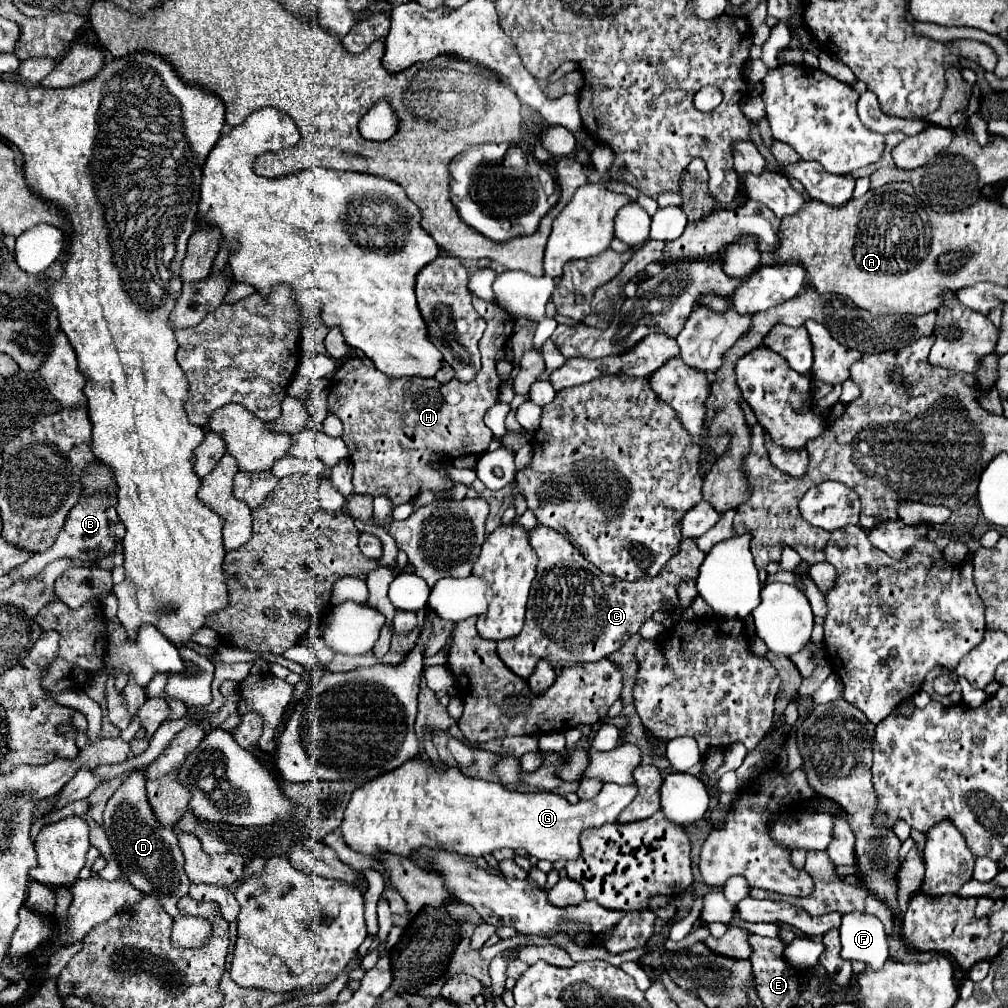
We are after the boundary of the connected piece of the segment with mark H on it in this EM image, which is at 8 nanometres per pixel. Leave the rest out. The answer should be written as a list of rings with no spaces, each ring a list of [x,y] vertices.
[[[473,297],[473,307],[479,311],[479,315],[487,321],[487,329],[481,337],[481,355],[483,355],[483,367],[477,373],[477,377],[471,383],[461,383],[457,379],[451,379],[445,385],[439,385],[435,379],[391,379],[385,373],[377,371],[371,359],[367,357],[351,357],[345,359],[345,363],[339,365],[339,369],[333,375],[329,397],[327,397],[327,409],[331,415],[337,415],[343,423],[343,441],[349,447],[349,461],[353,463],[353,485],[355,493],[359,495],[371,495],[371,497],[389,497],[393,505],[407,503],[411,497],[415,497],[421,491],[431,491],[439,499],[447,501],[451,499],[451,491],[455,483],[440,477],[431,471],[431,455],[445,455],[445,457],[463,457],[463,455],[481,455],[489,449],[493,441],[491,429],[483,423],[483,415],[497,403],[499,395],[499,375],[495,371],[495,363],[499,359],[499,353],[503,353],[507,339],[513,335],[513,319],[497,307],[497,303],[487,303],[479,297]]]

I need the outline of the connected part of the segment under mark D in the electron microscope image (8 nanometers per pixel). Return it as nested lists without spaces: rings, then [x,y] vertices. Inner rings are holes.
[[[141,769],[131,771],[131,775],[107,801],[107,807],[103,811],[103,829],[113,845],[115,855],[119,857],[123,877],[129,879],[145,895],[163,897],[159,901],[175,921],[175,917],[181,915],[177,903],[187,895],[191,882],[183,869],[183,853],[177,845],[175,831],[161,827],[153,815],[145,793],[145,775]]]

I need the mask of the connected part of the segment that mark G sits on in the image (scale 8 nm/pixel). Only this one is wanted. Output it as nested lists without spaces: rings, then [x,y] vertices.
[[[411,759],[403,763],[399,769],[383,773],[369,783],[357,787],[353,797],[345,809],[343,823],[339,833],[347,847],[363,855],[401,855],[413,859],[411,853],[427,847],[441,849],[459,855],[481,857],[483,853],[491,853],[503,847],[525,849],[529,855],[537,859],[577,859],[579,857],[579,835],[589,827],[601,827],[605,823],[613,823],[617,815],[633,801],[637,795],[637,785],[617,785],[605,783],[601,793],[593,799],[579,801],[579,805],[571,805],[565,797],[557,793],[515,793],[507,791],[501,783],[481,781],[463,775],[457,767],[441,771],[435,763],[423,759]]]

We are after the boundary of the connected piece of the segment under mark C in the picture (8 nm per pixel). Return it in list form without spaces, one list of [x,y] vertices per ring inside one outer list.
[[[537,525],[529,533],[529,543],[539,561],[537,577],[533,579],[527,601],[525,627],[515,639],[497,643],[501,661],[521,679],[529,679],[541,659],[547,659],[553,669],[563,669],[579,663],[599,661],[619,651],[623,643],[637,633],[655,611],[659,611],[659,603],[663,599],[671,601],[673,605],[679,603],[677,585],[681,579],[697,577],[705,559],[705,553],[697,549],[695,539],[683,539],[679,553],[665,563],[657,577],[631,583],[599,571],[569,543],[567,537],[551,527]]]

